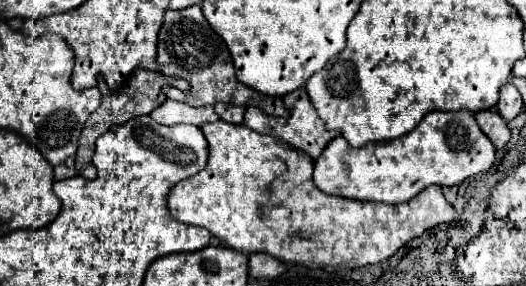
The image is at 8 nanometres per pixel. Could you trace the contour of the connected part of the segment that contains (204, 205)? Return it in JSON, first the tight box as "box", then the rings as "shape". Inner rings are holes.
{"box":[168,119,456,269],"shape":[[[222,119],[216,123],[204,123],[200,129],[210,149],[208,163],[200,173],[176,183],[170,189],[168,209],[176,221],[208,229],[226,247],[232,247],[238,253],[268,253],[278,261],[306,267],[345,264],[354,269],[386,261],[402,245],[422,235],[426,229],[440,223],[452,223],[456,219],[454,207],[444,199],[438,185],[430,185],[426,191],[418,193],[418,197],[398,205],[332,197],[322,193],[312,183],[312,157],[286,145],[284,141],[260,135],[246,125],[230,125]]]}

